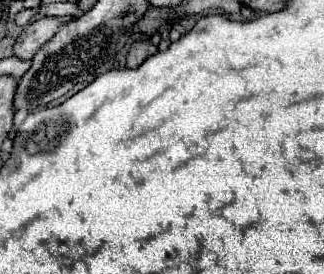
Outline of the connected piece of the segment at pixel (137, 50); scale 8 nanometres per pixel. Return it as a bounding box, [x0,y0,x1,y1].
[127,41,157,69]

